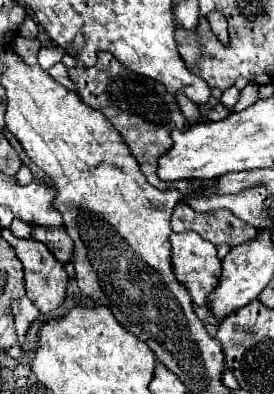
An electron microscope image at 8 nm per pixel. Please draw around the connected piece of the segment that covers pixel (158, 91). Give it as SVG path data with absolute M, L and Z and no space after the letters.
M99 53L99 61L93 69L75 67L69 71L69 77L77 85L79 97L89 107L101 111L115 125L115 129L121 133L121 137L129 145L131 153L137 157L141 171L145 173L147 181L151 185L155 185L157 189L173 187L179 193L193 197L193 195L197 195L197 189L209 189L217 183L217 181L173 181L173 183L167 183L157 177L157 159L173 145L171 131L173 129L185 131L189 127L189 123L185 121L185 117L179 111L177 99L173 95L169 95L167 89L161 87L159 81L141 77L141 75L125 69L111 53Z

